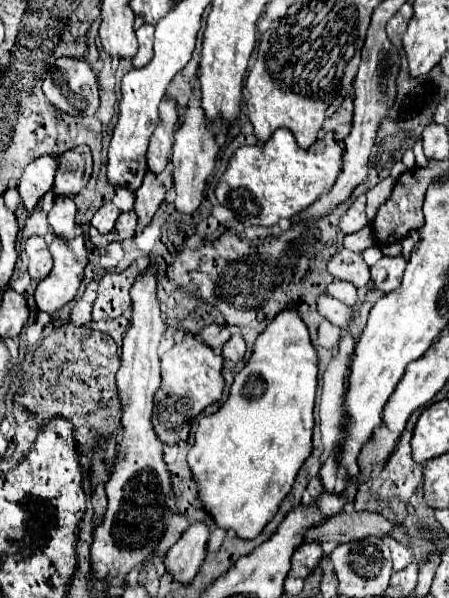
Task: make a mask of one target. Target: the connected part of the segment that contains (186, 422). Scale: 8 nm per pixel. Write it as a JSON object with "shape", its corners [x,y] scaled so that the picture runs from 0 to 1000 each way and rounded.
{"shape":[[[414,559],[401,572],[392,572],[374,589],[361,592],[361,642],[352,649],[352,656],[343,659],[343,692],[339,692],[339,709],[343,719],[352,726],[352,732],[361,739],[388,742],[388,739],[410,739],[419,732],[428,702],[468,676],[486,672],[494,666],[494,649],[499,649],[499,632],[490,625],[494,619],[494,592],[486,592],[481,585],[472,585],[463,575],[454,575],[450,569],[441,569],[432,559]]]}

